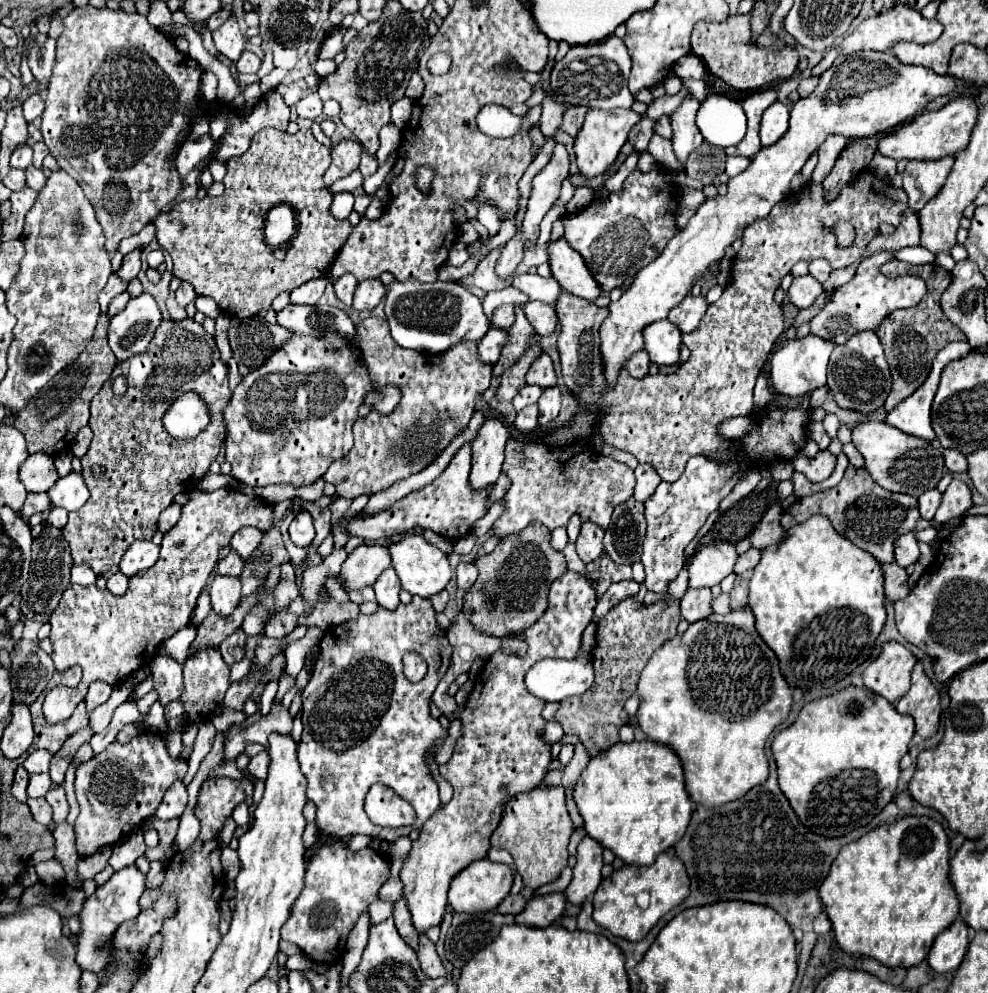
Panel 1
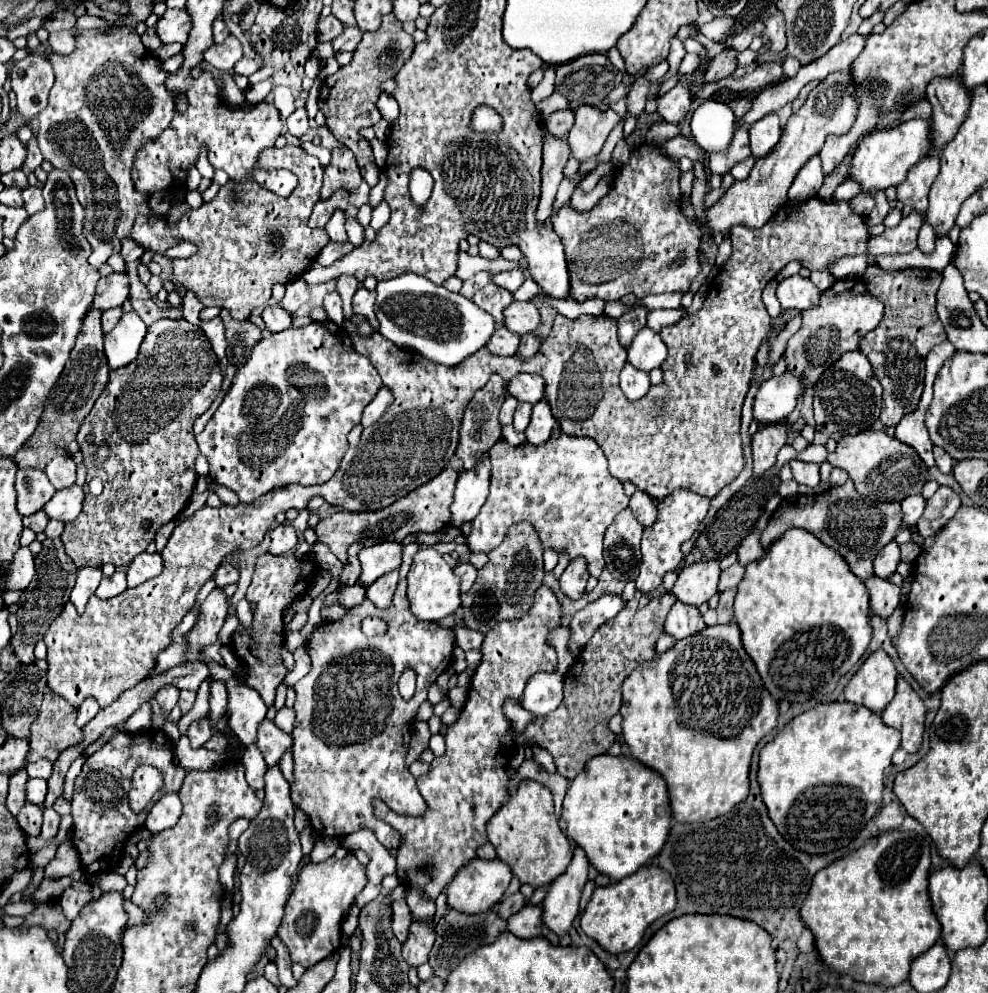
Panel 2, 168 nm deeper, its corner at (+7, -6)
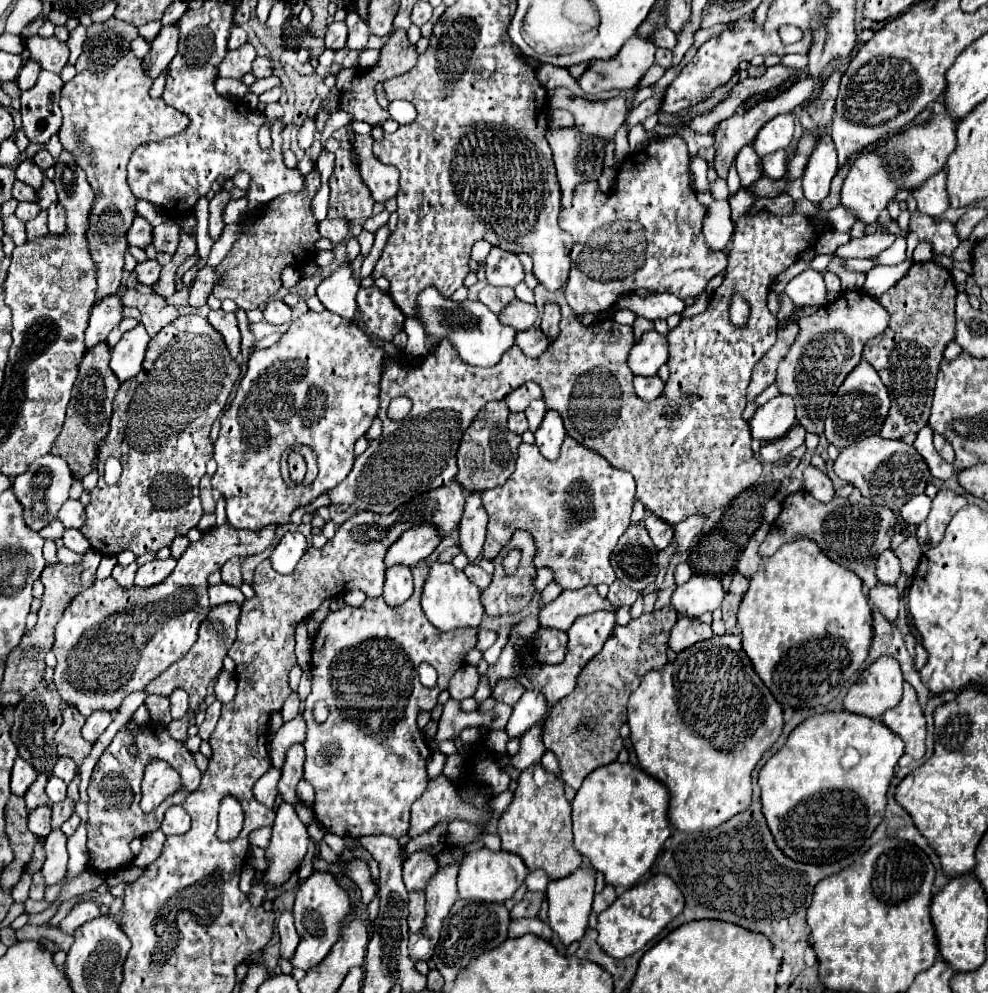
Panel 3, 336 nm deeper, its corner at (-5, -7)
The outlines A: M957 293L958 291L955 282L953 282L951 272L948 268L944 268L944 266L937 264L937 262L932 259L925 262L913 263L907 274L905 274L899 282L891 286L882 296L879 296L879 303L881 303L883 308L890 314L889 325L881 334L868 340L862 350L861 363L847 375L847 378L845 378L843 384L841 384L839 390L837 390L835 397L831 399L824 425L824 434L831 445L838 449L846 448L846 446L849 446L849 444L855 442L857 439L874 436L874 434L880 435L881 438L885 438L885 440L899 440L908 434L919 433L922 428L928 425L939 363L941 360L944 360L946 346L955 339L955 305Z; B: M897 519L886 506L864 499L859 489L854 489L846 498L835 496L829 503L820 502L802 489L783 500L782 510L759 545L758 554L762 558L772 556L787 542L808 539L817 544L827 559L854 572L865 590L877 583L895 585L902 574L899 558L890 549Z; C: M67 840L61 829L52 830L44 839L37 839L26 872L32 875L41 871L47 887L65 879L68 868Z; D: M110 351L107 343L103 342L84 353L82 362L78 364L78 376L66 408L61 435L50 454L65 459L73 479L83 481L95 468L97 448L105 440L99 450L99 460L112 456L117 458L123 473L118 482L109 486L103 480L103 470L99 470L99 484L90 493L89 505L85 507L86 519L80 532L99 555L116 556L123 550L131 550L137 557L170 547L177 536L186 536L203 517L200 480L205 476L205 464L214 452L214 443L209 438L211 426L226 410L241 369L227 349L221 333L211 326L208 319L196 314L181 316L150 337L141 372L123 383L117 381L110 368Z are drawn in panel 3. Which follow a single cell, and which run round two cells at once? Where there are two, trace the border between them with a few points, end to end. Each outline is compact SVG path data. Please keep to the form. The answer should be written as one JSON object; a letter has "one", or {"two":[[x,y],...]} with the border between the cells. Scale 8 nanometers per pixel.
{"A":{"two":[[862,359],[874,369],[884,384],[890,400],[888,411],[878,431],[879,434]]},"B":{"two":[[889,549],[885,549],[875,560],[875,577],[878,582]]},"C":{"two":[[44,839],[45,859],[40,868],[41,870]]},"D":{"two":[[120,383],[111,402],[111,415],[109,417],[106,439]]}}

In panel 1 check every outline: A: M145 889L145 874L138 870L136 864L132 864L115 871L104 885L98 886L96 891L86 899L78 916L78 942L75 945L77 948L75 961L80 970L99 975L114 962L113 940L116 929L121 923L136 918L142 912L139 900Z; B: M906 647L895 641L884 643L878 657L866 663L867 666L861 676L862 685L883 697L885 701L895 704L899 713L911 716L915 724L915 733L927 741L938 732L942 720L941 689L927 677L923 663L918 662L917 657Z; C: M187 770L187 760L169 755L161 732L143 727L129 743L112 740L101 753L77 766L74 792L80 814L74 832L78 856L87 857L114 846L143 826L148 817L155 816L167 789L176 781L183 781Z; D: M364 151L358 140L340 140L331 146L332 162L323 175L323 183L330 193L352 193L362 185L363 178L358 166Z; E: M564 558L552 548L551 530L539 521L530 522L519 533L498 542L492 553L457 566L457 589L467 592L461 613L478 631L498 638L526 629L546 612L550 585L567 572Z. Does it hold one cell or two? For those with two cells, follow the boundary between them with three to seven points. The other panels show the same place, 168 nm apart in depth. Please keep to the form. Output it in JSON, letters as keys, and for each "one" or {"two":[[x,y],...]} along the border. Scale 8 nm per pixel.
{"A":"one","B":{"two":[[917,661],[910,671],[910,684],[895,704]]},"C":"one","D":{"two":[[358,170],[353,170],[345,176],[336,179],[327,187]]},"E":{"two":[[473,561],[477,568],[478,576],[468,591]]}}

